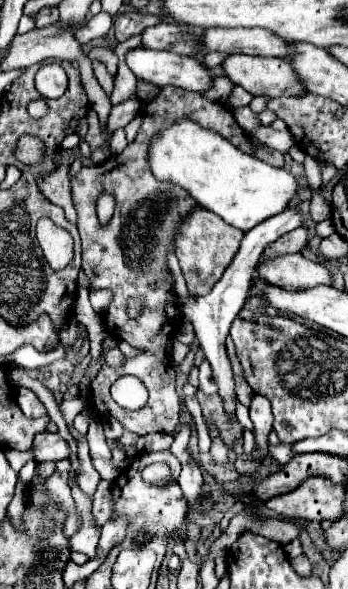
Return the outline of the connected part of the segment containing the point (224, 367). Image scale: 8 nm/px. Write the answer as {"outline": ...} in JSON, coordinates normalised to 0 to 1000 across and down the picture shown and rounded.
{"outline":[[[822,353],[810,363],[793,363],[787,370],[770,370],[764,377],[730,384],[718,394],[701,397],[695,411],[690,411],[690,421],[684,421],[684,431],[672,435],[667,448],[649,455],[644,469],[615,482],[609,496],[592,499],[592,503],[575,503],[575,506],[523,506],[511,503],[511,526],[523,530],[523,537],[534,543],[552,547],[557,553],[557,564],[563,564],[563,574],[592,601],[592,611],[603,615],[609,628],[615,628],[615,642],[626,649],[626,669],[644,676],[644,689],[649,689],[649,699],[655,703],[672,703],[672,683],[678,683],[678,662],[672,662],[672,645],[667,645],[667,625],[661,625],[661,611],[649,604],[649,587],[644,587],[644,577],[655,570],[655,560],[661,560],[661,550],[667,543],[684,537],[684,530],[695,526],[701,520],[701,509],[713,506],[713,496],[718,496],[718,482],[724,482],[724,472],[730,472],[730,455],[741,448],[741,438],[753,431],[753,424],[799,407],[805,401],[816,401],[822,394],[839,394],[845,387],[856,387],[868,380],[868,363],[862,357],[851,353]]]}

